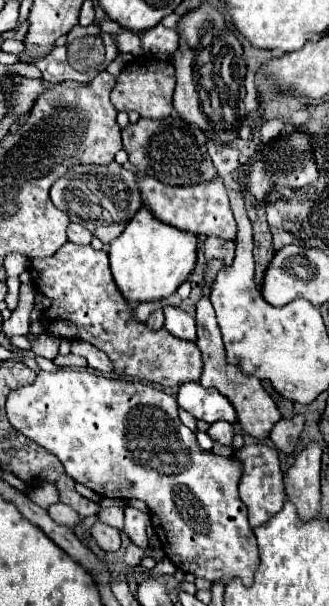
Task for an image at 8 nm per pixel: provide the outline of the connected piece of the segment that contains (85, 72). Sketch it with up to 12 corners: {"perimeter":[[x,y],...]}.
{"perimeter":[[76,25],[62,47],[32,59],[42,79],[92,81],[118,55],[98,25]]}

